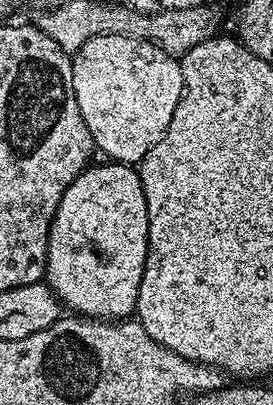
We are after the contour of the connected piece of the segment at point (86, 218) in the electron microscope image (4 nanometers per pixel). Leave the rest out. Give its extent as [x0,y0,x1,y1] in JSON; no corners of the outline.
[45,161,149,320]

